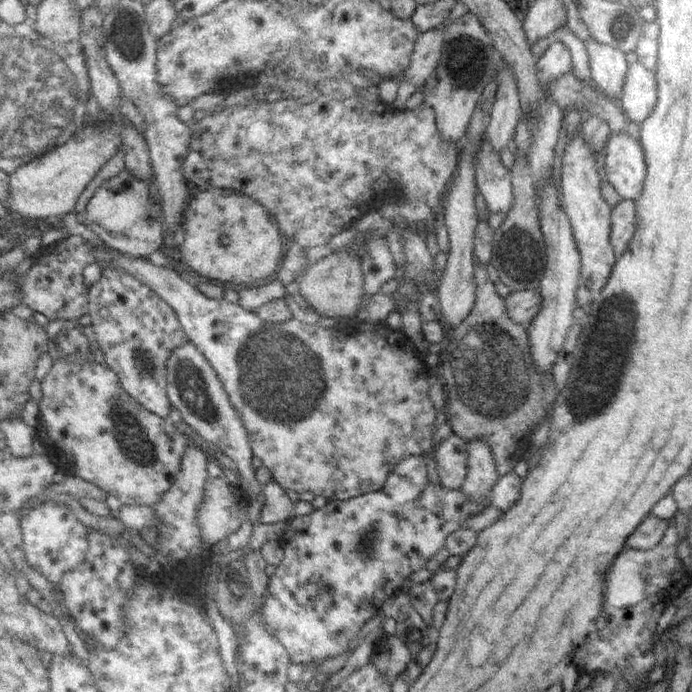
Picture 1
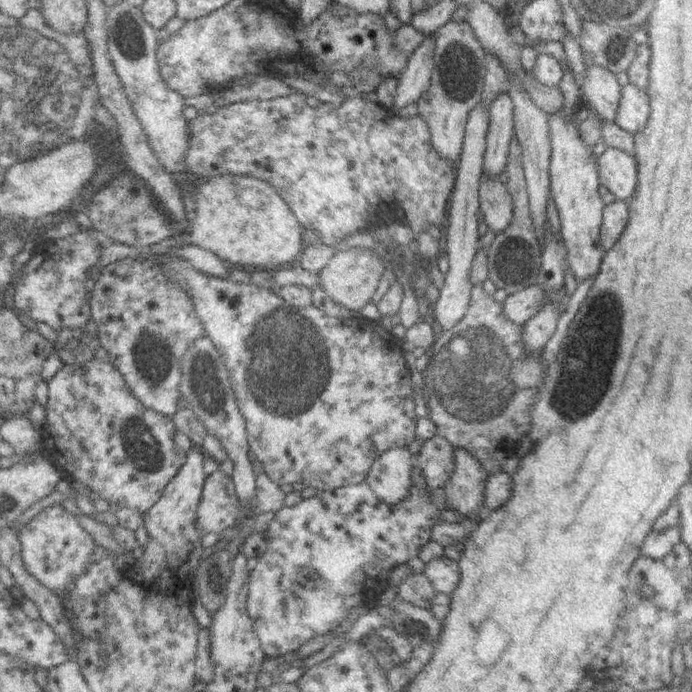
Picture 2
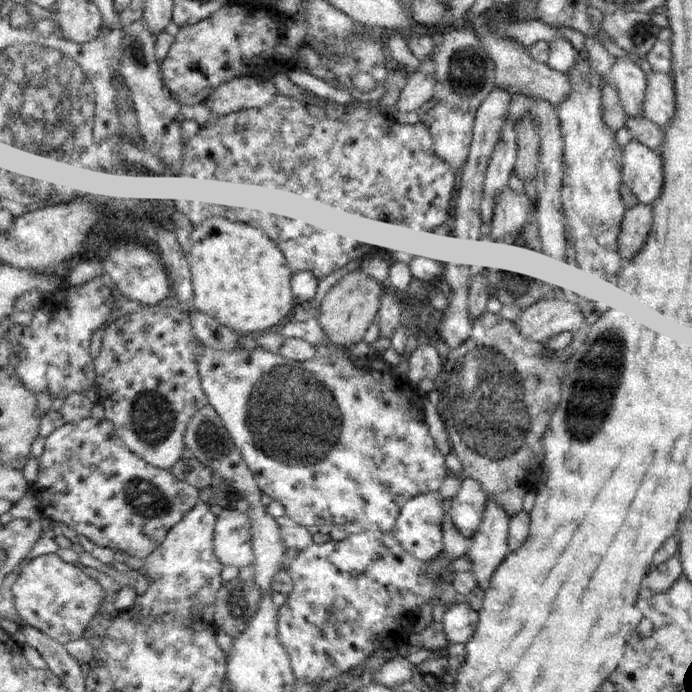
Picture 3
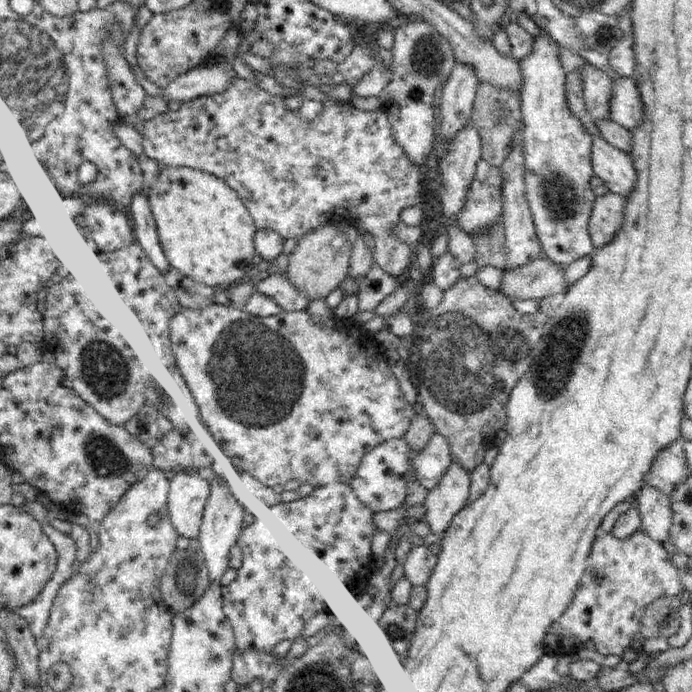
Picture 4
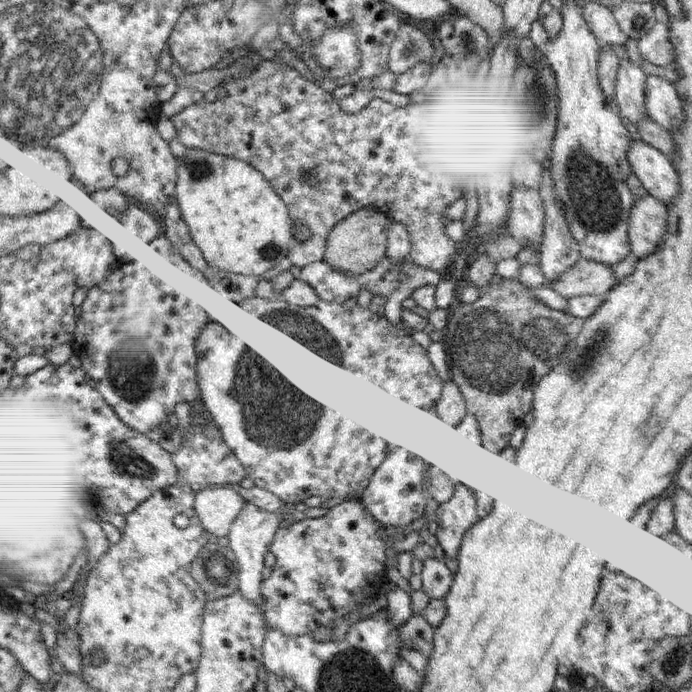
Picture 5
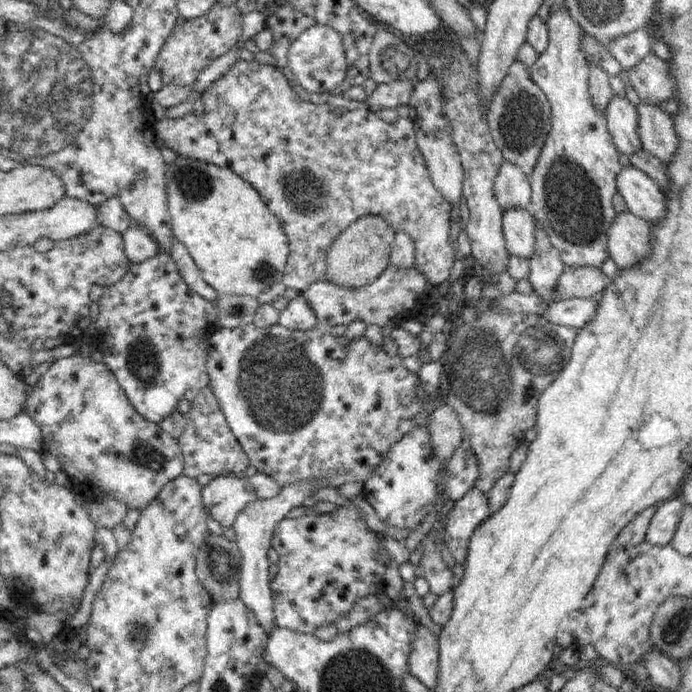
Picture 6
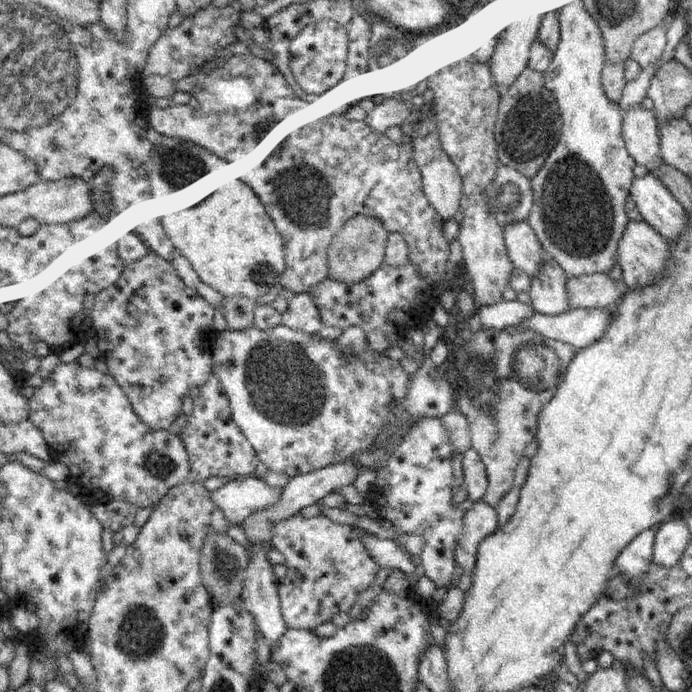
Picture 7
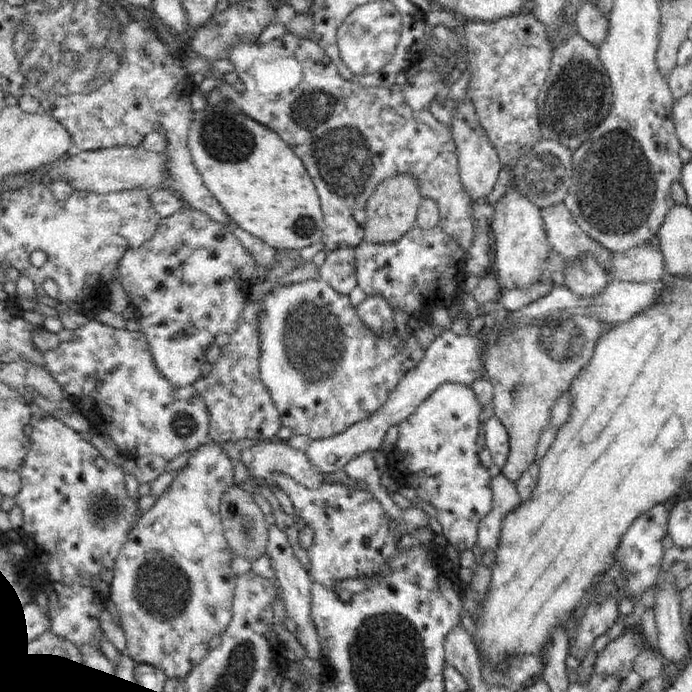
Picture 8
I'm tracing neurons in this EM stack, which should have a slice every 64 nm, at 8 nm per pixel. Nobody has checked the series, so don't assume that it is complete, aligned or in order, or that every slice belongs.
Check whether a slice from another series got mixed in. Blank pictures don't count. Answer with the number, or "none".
none

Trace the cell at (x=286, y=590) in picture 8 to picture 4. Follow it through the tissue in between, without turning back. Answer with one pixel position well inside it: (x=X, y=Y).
(x=223, y=521)

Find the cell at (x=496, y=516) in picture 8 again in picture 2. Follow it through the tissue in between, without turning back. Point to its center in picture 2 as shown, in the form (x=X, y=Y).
(x=465, y=496)

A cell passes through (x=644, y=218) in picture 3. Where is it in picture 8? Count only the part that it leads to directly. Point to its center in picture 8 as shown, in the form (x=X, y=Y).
(x=689, y=249)

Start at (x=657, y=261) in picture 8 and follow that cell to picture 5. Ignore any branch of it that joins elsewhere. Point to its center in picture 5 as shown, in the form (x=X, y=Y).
(x=589, y=279)

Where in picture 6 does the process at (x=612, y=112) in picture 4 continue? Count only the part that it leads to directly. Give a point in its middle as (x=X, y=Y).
(x=656, y=131)

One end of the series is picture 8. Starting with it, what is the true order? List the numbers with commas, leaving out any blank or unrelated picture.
8, 7, 6, 5, 4, 3, 2, 1

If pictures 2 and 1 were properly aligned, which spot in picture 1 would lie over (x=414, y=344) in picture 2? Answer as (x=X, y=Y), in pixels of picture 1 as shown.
(x=421, y=338)

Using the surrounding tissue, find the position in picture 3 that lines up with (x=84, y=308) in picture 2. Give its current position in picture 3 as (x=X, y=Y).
(x=89, y=367)

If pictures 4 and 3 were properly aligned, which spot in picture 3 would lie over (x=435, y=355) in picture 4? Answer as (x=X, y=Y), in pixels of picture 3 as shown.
(x=465, y=398)

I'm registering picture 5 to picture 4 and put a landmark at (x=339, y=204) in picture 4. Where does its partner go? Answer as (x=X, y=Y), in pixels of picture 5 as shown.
(x=378, y=195)

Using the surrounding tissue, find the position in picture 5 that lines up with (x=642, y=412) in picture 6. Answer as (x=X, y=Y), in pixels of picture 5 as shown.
(x=633, y=407)

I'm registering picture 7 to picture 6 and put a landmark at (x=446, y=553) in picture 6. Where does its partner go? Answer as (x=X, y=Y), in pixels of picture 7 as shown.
(x=454, y=553)

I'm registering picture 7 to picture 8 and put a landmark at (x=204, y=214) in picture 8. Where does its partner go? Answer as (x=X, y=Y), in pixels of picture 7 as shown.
(x=163, y=263)

